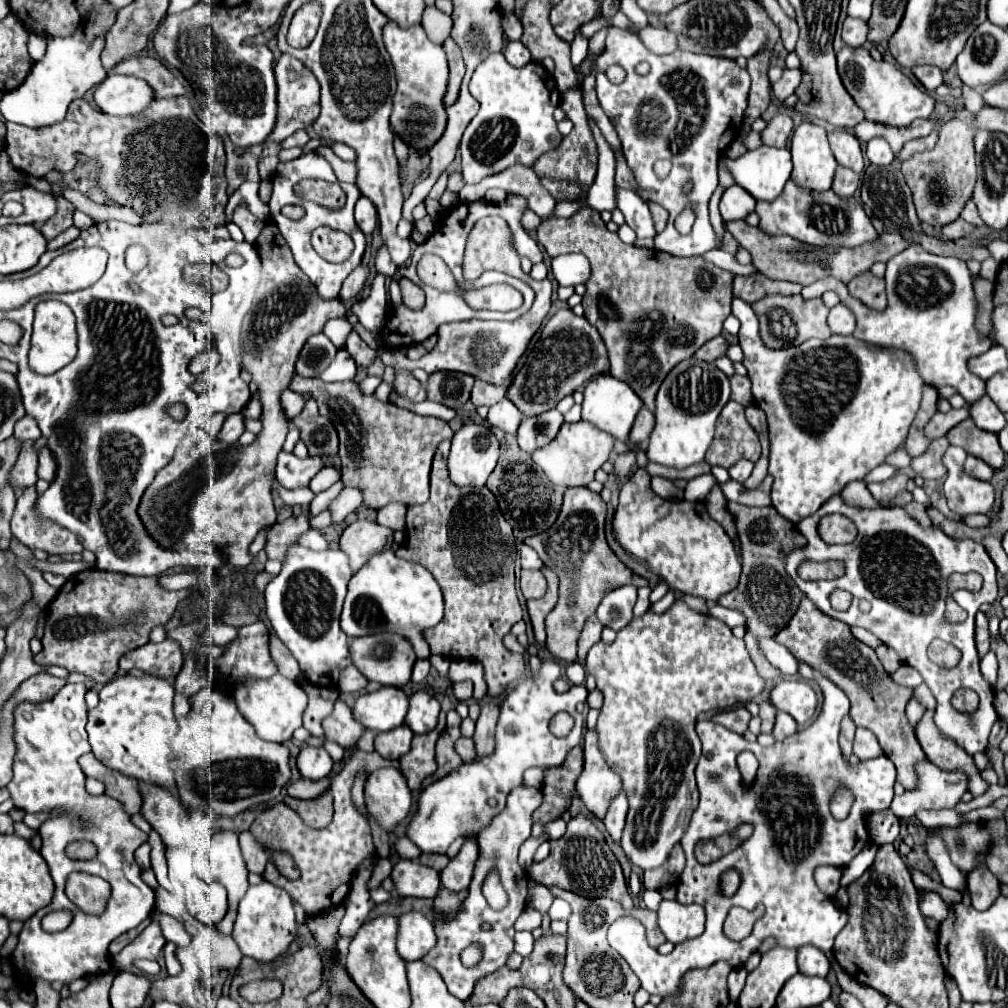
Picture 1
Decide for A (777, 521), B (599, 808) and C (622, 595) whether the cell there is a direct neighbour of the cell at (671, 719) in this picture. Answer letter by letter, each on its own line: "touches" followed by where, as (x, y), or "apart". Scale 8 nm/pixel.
A: touches (753, 662)
B: touches (605, 758)
C: touches (625, 626)

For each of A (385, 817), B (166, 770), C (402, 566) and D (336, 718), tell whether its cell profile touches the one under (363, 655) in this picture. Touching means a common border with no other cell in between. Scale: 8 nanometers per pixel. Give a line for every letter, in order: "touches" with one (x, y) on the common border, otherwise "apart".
A: apart
B: apart
C: touches (393, 633)
D: apart

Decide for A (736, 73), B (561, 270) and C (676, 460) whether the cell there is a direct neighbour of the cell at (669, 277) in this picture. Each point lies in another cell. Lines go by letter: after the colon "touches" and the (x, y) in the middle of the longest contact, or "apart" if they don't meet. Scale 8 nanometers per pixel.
A: touches (675, 255)
B: touches (580, 254)
C: touches (664, 379)

